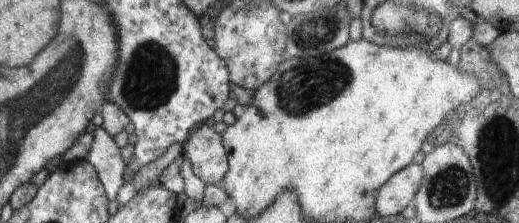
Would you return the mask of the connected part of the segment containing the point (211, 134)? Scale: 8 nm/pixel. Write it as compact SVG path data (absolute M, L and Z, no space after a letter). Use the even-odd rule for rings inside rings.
M210 122L202 123L190 134L183 150L183 156L190 159L192 172L204 184L221 184L228 172L227 154L221 135Z

